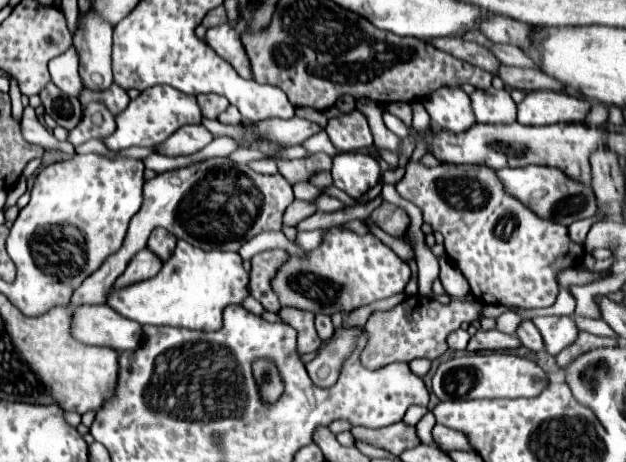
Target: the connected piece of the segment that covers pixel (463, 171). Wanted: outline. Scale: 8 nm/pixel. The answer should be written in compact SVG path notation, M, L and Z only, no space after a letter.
M408 162L406 174L396 184L396 190L402 198L410 200L422 210L424 222L430 224L434 232L442 232L446 254L466 276L478 302L520 308L548 308L556 302L558 296L556 274L564 268L574 268L584 256L584 248L570 240L566 226L542 220L532 210L526 210L526 206L522 206L516 198L510 198L510 194L502 190L498 178L494 178L494 170L486 166L442 164L428 168L420 162Z

